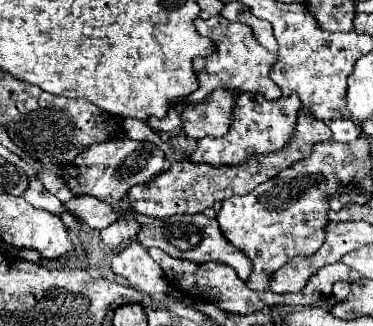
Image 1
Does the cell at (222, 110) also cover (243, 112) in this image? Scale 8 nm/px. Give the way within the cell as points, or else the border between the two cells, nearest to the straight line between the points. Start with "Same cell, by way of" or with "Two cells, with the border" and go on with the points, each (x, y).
Two cells, with the border (198, 141), (207, 136), (222, 137), (223, 134), (228, 132), (233, 121), (233, 108), (237, 94)

